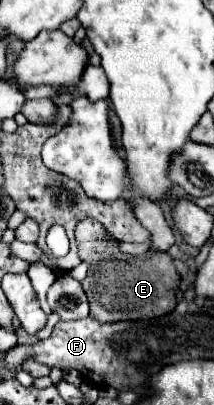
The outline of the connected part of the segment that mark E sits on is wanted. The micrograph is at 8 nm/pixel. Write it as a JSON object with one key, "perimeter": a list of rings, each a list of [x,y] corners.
{"perimeter":[[[85,219],[81,225],[77,225],[75,239],[77,239],[77,245],[79,245],[81,261],[91,263],[91,271],[83,279],[83,287],[85,287],[85,293],[89,297],[93,319],[101,319],[101,323],[127,321],[127,319],[139,321],[139,319],[161,317],[161,315],[167,315],[175,309],[177,291],[179,291],[179,285],[181,285],[181,275],[177,273],[177,267],[175,267],[169,253],[157,251],[153,255],[143,255],[143,257],[133,257],[133,255],[119,253],[117,251],[119,243],[113,241],[113,239],[105,239],[105,229],[97,221],[89,221],[89,219]]]}

